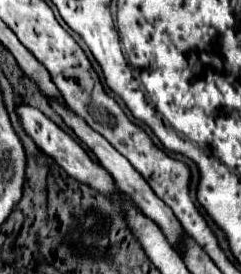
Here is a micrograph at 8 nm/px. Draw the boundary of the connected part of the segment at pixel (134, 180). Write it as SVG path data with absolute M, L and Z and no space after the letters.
M49 101L51 103L51 107L63 117L63 121L77 133L77 137L97 155L97 159L99 159L99 163L115 177L115 181L117 181L117 185L119 185L119 189L129 197L129 199L133 199L141 209L143 209L143 213L147 215L147 217L151 217L159 227L161 227L161 231L165 233L165 237L169 239L169 243L175 247L175 249L179 249L177 247L177 239L179 239L179 235L183 233L183 227L181 227L181 223L175 219L175 215L173 215L173 211L153 193L153 189L149 187L149 183L141 177L141 173L137 173L137 169L133 169L133 165L117 151L117 149L113 149L97 131L93 131L85 121L81 121L81 117L77 117L69 107L65 107L65 105L61 105L61 103L57 103L57 101Z

